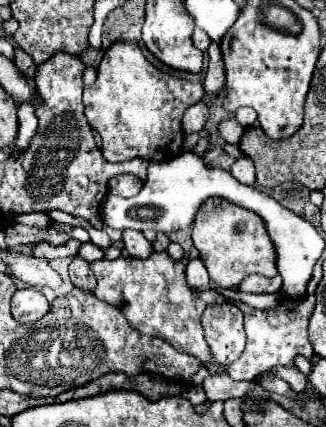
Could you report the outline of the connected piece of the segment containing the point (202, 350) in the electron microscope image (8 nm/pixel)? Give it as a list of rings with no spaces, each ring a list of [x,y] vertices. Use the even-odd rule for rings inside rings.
[[[155,251],[149,259],[133,259],[133,257],[117,257],[113,261],[109,259],[99,259],[99,261],[93,261],[89,263],[91,271],[95,273],[97,277],[97,287],[93,291],[95,297],[107,301],[107,303],[113,303],[117,307],[121,307],[121,311],[125,313],[125,317],[129,319],[129,323],[143,335],[149,335],[149,337],[159,337],[163,341],[167,341],[169,345],[173,345],[177,351],[183,351],[183,353],[189,353],[189,355],[195,355],[197,359],[201,359],[201,363],[207,365],[209,371],[213,373],[219,373],[221,367],[215,365],[215,363],[209,363],[209,351],[207,351],[207,343],[203,339],[203,329],[201,329],[201,313],[205,309],[207,303],[221,303],[225,301],[223,295],[219,295],[217,291],[209,289],[209,291],[193,291],[187,281],[185,281],[185,275],[183,275],[183,261],[187,259],[181,259],[181,261],[173,261],[167,251]]]

